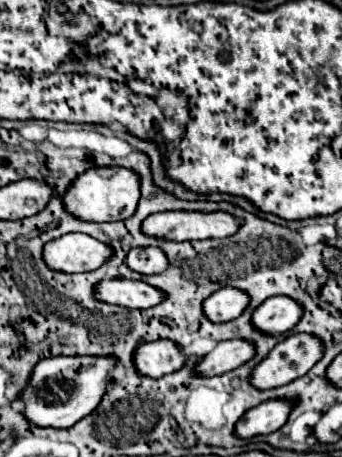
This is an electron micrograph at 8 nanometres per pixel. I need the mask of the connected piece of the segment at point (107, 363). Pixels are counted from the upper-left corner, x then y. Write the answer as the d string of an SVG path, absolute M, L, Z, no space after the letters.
M56 356L38 362L26 388L20 392L24 418L40 428L70 428L100 404L106 392L106 372L114 368L114 358Z

